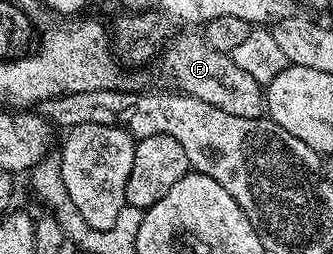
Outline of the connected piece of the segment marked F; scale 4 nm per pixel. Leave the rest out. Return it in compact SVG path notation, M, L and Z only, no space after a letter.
M176 34L163 47L162 57L164 73L176 83L174 86L182 94L197 97L201 101L205 101L205 105L214 105L216 109L222 109L225 113L233 113L233 117L264 118L264 88L253 77L249 77L249 73L245 73L245 69L240 69L232 61L228 52L213 49L213 45L209 45L203 40L202 34Z

